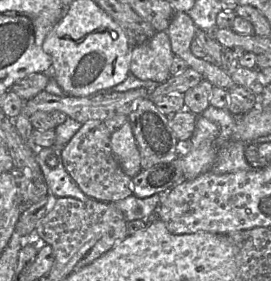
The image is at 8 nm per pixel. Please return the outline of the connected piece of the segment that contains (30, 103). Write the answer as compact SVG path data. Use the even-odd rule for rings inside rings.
M146 88L132 89L126 92L111 92L103 90L97 94L87 97L72 97L71 95L57 96L47 91L42 91L36 96L24 102L21 113L27 117L31 117L37 111L42 111L51 114L55 111L61 111L68 117L85 123L88 120L105 121L113 116L123 114L128 116L137 106L140 100L148 97L149 90Z

